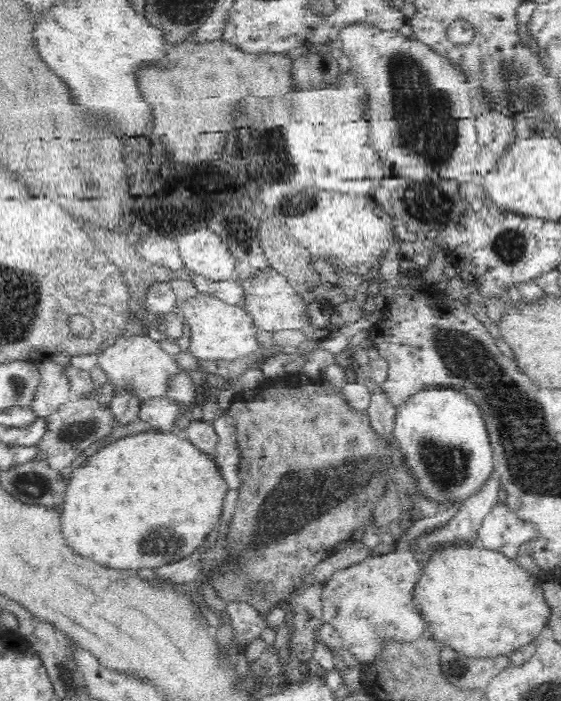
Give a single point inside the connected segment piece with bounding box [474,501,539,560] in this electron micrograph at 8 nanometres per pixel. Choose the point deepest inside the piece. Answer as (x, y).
(502, 531)

